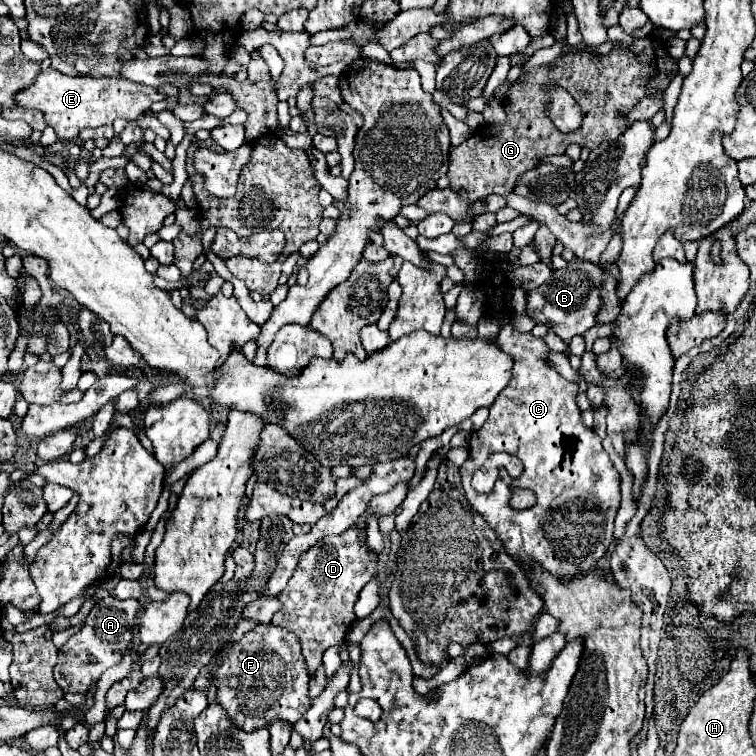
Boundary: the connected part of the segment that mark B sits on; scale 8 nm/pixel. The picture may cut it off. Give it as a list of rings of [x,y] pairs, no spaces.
[[[589,261],[569,263],[565,269],[553,271],[549,283],[529,293],[527,315],[533,317],[537,323],[551,325],[551,331],[555,331],[561,339],[569,343],[573,335],[583,335],[585,331],[597,325],[597,315],[603,305],[601,289],[603,289],[603,269],[599,265]]]

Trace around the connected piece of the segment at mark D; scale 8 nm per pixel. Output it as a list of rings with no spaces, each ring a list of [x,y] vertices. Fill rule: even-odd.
[[[355,527],[337,537],[325,537],[313,549],[301,555],[301,561],[289,579],[287,587],[279,593],[283,609],[273,617],[273,625],[279,625],[301,639],[303,657],[309,677],[323,665],[323,653],[345,641],[355,613],[353,607],[359,599],[363,585],[377,573],[377,563],[367,553],[367,543],[359,539]]]

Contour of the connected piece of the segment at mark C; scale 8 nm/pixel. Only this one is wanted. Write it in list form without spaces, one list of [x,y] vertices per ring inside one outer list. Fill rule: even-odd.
[[[491,269],[481,289],[501,327],[493,341],[513,357],[515,365],[507,389],[489,407],[489,419],[481,429],[473,431],[475,439],[469,441],[469,457],[461,465],[465,497],[493,525],[509,555],[519,563],[537,559],[555,575],[583,575],[595,567],[597,559],[593,557],[603,557],[613,543],[613,521],[621,503],[619,473],[601,447],[601,439],[581,421],[581,409],[575,403],[577,383],[563,379],[551,367],[547,361],[549,347],[541,337],[515,331],[505,301],[509,279],[501,271]],[[495,451],[519,457],[523,473],[511,485],[503,485],[503,489],[497,485],[491,493],[477,493],[471,487],[471,477],[485,463],[487,455]],[[513,487],[533,491],[537,503],[523,511],[513,509],[509,503]]]

